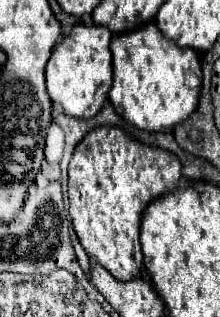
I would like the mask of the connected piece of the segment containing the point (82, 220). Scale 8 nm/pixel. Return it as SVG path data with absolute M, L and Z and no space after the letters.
M116 126L90 130L76 146L68 168L70 218L86 254L116 280L134 280L142 266L140 220L146 204L172 192L182 178L180 160L166 150L150 148Z

